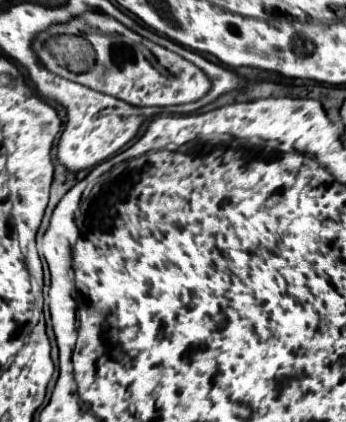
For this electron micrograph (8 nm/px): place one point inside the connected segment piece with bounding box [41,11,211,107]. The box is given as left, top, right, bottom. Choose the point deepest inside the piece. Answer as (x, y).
(137, 70)

